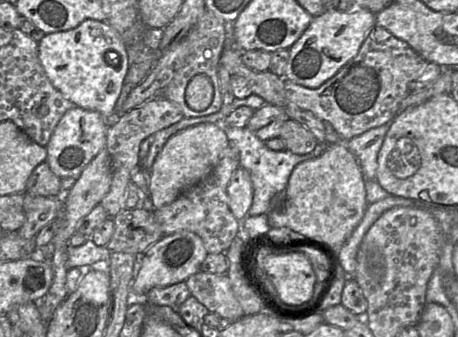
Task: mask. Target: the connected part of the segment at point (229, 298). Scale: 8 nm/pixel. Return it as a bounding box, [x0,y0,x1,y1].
[186,271,244,321]

